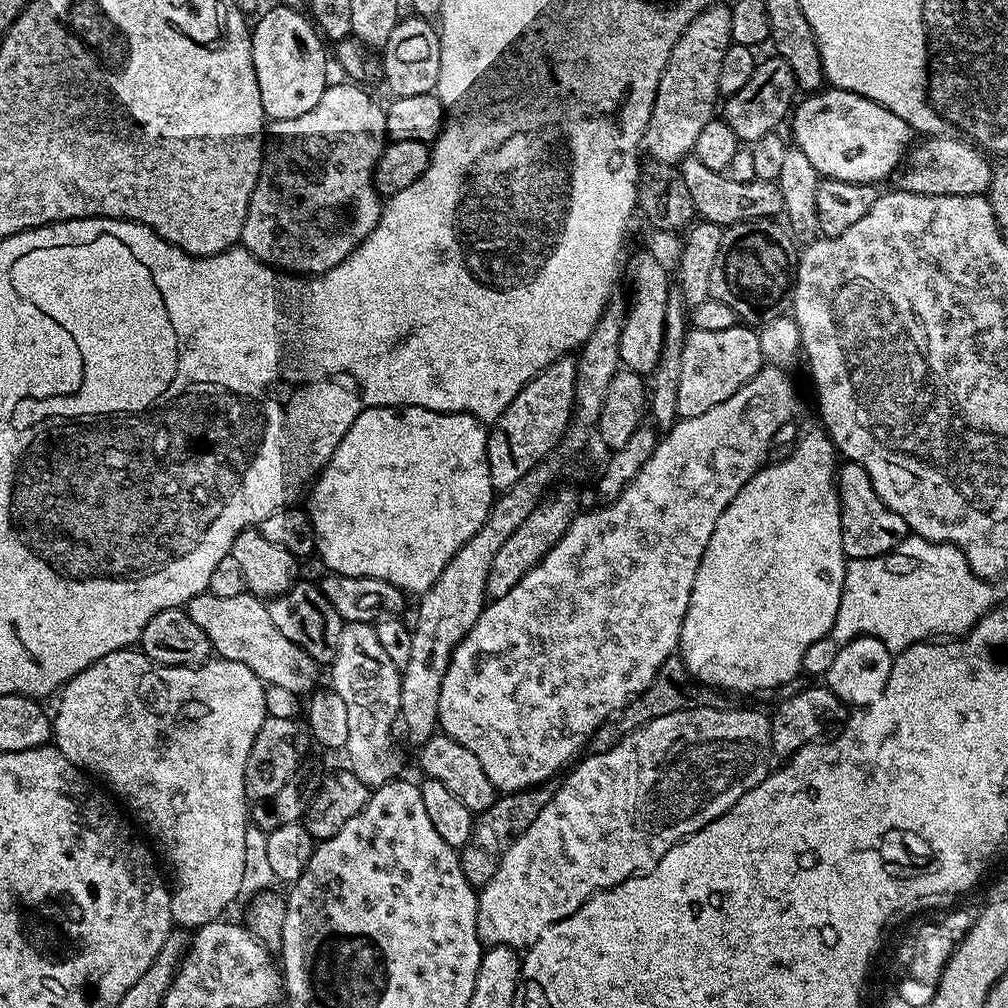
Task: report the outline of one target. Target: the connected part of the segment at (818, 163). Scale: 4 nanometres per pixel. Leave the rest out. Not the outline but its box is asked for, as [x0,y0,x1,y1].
[790,87,914,184]

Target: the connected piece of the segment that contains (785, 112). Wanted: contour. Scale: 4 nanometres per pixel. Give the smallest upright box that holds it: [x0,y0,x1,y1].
[722,56,798,142]

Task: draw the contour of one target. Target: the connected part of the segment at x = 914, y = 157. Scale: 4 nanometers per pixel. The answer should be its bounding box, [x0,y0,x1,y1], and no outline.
[898,134,994,196]

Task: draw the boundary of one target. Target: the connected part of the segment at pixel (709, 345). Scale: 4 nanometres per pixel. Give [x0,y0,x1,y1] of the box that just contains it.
[677,326,766,418]

